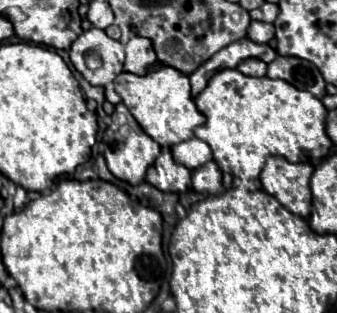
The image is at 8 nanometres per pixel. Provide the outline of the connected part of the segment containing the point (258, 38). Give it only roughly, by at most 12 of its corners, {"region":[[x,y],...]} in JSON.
{"region":[[250,22],[248,38],[266,44],[274,38],[274,24]]}

